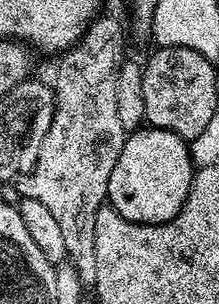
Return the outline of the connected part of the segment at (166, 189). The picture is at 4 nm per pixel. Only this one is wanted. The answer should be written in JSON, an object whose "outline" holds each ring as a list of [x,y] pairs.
{"outline":[[[142,126],[127,135],[120,158],[116,158],[116,166],[112,166],[112,178],[108,178],[106,200],[109,207],[128,218],[128,222],[163,224],[184,206],[195,171],[187,141],[168,130]]]}

